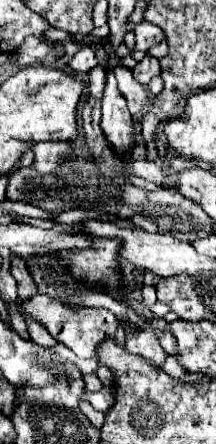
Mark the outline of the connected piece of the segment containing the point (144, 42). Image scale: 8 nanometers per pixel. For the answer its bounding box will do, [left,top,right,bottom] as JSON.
[135,21,163,51]

